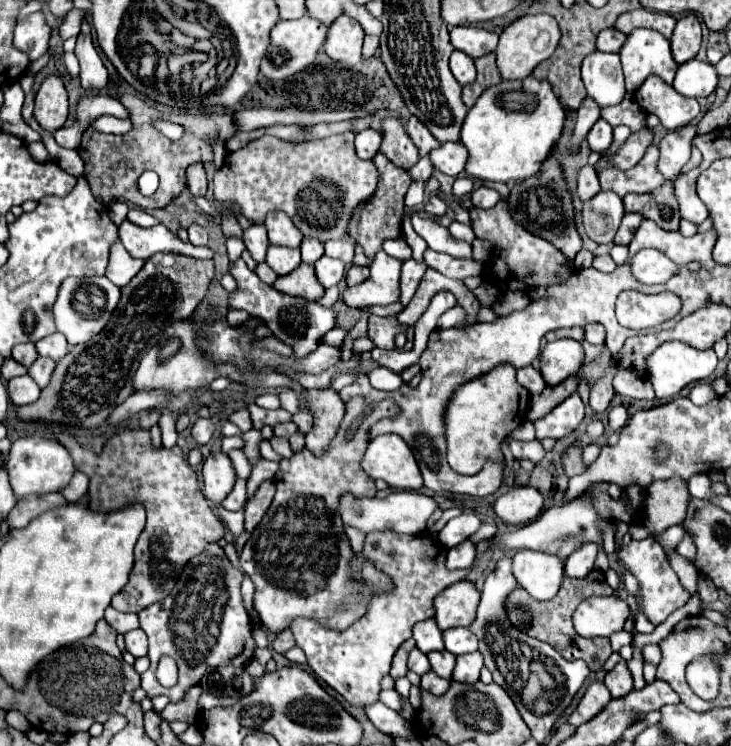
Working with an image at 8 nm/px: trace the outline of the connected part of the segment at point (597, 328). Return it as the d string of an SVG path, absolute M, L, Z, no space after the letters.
M588 323L584 327L586 331L586 341L592 343L592 345L604 345L604 339L606 339L606 329L598 323Z

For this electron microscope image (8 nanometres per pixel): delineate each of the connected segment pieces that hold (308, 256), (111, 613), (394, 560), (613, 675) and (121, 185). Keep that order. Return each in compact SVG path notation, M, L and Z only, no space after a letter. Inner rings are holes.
M304 237L300 249L302 249L302 261L308 265L316 263L324 255L324 245L320 241L316 241L314 237Z
M114 607L106 609L106 617L104 619L118 633L128 633L132 629L138 629L138 615L134 615L134 613L120 613Z
M376 531L370 533L364 541L364 551L358 555L358 559L352 563L352 567L358 571L360 559L366 557L370 561L374 561L374 565L378 569L382 569L384 573L388 573L394 581L394 591L392 593L384 593L384 595L376 595L370 603L368 613L358 619L356 623L352 623L346 631L330 631L324 629L318 621L312 619L304 619L298 617L296 621L292 621L290 631L296 637L296 645L304 649L306 657L308 657L308 665L314 669L314 673L318 677L322 677L322 681L326 681L332 689L336 689L344 699L348 699L348 703L364 707L372 701L378 699L380 693L380 679L384 675L388 675L390 671L390 661L396 653L396 649L412 637L412 627L418 621L424 621L428 617L434 617L434 597L444 591L448 585L460 581L466 577L468 571L448 571L444 565L444 557L446 557L446 547L438 541L432 539L432 535L398 535L392 531Z
M620 661L612 671L608 671L604 677L604 683L610 689L612 697L624 697L626 693L630 693L632 691L632 675L630 675L626 663Z
M122 95L118 97L128 111L132 113L132 125L134 129L126 135L106 135L98 133L94 129L88 129L82 137L82 143L78 147L80 157L86 161L86 179L90 183L90 189L98 201L104 201L106 205L110 199L126 199L134 205L140 205L144 209L156 209L170 203L176 195L182 193L186 187L186 169L192 163L198 161L212 161L212 149L206 145L204 137L214 135L222 141L230 139L234 135L234 125L230 113L206 113L206 115L162 115L156 109L148 107L142 99L134 95ZM154 119L170 119L174 123L180 123L186 127L184 135L178 141L170 141L160 131L152 127ZM152 169L160 177L160 187L152 197L142 197L138 191L138 177L142 171Z

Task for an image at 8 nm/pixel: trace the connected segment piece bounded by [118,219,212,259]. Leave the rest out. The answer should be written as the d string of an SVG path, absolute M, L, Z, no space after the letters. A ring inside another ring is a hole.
M126 219L118 227L120 243L126 247L126 251L132 257L148 259L154 253L180 253L180 255L190 255L198 259L212 259L212 251L208 247L194 247L192 243L182 243L174 233L170 233L164 225L154 225L154 227L138 227L128 223Z

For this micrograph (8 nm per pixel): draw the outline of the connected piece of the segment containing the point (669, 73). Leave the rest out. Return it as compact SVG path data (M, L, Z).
M634 29L620 49L620 57L628 93L634 93L650 75L658 75L666 83L672 83L678 69L670 41L652 29Z

